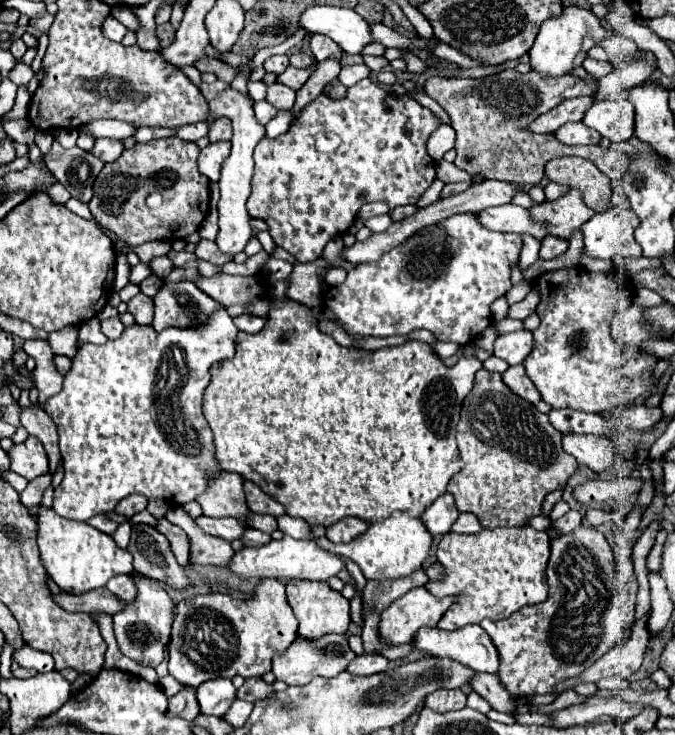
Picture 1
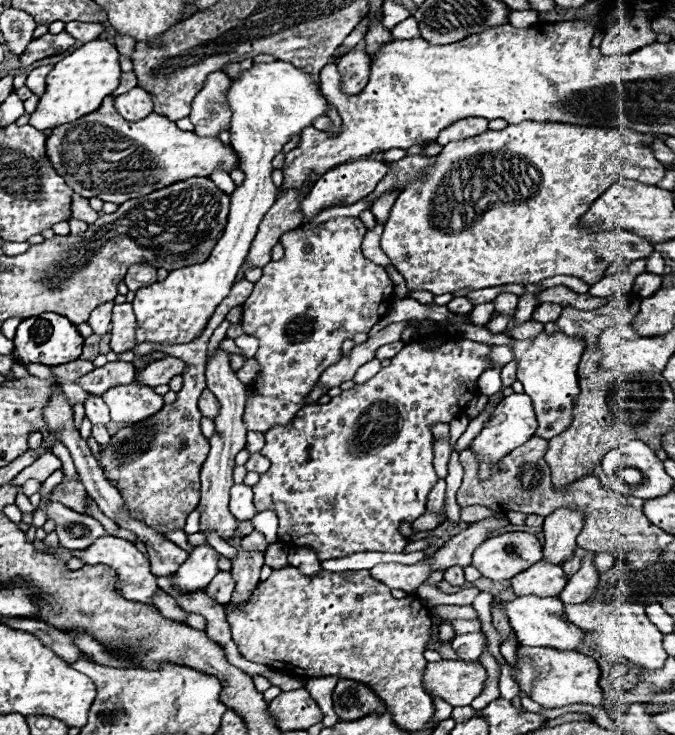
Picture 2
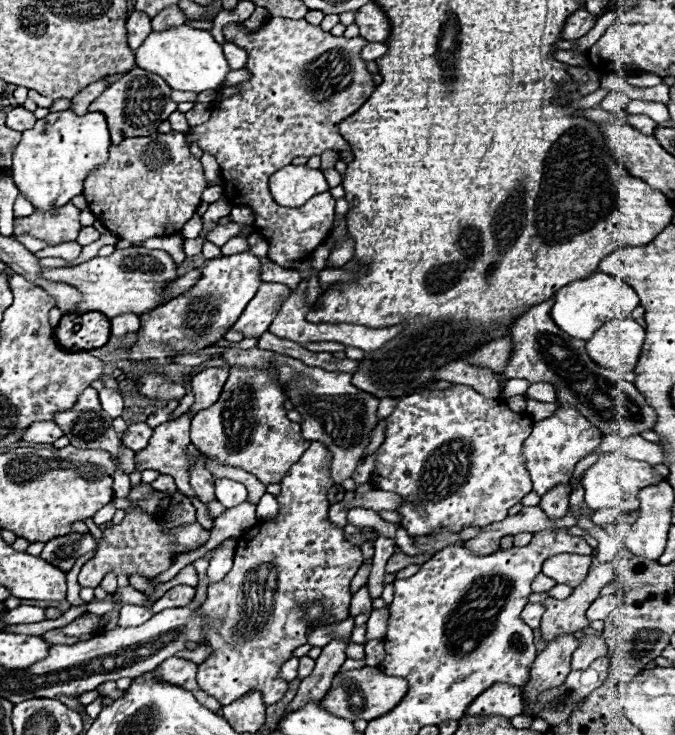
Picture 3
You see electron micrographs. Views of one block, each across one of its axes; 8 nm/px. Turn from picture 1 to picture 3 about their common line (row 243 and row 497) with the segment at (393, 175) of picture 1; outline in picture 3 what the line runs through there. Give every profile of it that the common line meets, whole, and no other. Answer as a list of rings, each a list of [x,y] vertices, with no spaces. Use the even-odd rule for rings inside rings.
[[[310,444],[298,464],[294,464],[280,482],[280,494],[276,496],[280,506],[278,514],[270,520],[260,520],[242,538],[238,538],[232,570],[220,582],[212,582],[208,586],[208,600],[202,604],[202,612],[208,620],[206,644],[212,646],[214,654],[198,666],[196,680],[200,688],[214,696],[222,706],[232,704],[252,690],[262,692],[266,706],[278,702],[288,690],[288,682],[284,682],[278,672],[280,666],[292,658],[294,648],[306,644],[306,634],[310,630],[340,622],[348,616],[352,598],[350,582],[364,558],[360,546],[354,546],[344,538],[344,528],[332,524],[328,518],[328,490],[334,486],[334,480],[330,480],[330,460],[332,456],[324,444]],[[308,600],[322,600],[330,618],[316,624],[304,622],[300,606]]]

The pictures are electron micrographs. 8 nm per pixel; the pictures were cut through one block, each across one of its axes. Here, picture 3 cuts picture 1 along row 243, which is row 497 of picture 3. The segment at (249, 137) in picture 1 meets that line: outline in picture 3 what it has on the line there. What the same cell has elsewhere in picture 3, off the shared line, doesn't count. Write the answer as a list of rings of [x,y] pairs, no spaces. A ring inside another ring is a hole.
[[[222,478],[216,482],[216,498],[226,506],[226,508],[234,508],[238,504],[242,504],[248,498],[248,490],[244,484]]]

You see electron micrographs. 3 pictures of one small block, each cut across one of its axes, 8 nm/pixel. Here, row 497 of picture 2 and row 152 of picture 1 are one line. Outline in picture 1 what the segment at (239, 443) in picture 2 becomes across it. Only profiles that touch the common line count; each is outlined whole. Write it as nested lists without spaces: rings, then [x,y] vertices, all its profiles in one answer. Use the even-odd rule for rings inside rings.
[[[230,142],[208,144],[206,148],[202,148],[198,156],[198,170],[204,176],[208,176],[212,182],[216,182],[220,178],[222,162],[228,158],[228,154],[230,154]]]

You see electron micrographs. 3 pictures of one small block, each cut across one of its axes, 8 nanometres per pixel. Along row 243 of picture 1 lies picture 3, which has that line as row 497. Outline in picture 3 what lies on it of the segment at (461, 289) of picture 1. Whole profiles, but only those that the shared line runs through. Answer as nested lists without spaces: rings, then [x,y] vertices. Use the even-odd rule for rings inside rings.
[[[450,384],[444,390],[430,390],[430,392],[422,392],[422,394],[408,394],[406,398],[402,398],[396,406],[396,410],[388,416],[388,428],[386,428],[386,440],[384,444],[378,448],[378,460],[376,466],[372,470],[372,484],[378,490],[386,490],[386,492],[396,492],[404,498],[404,506],[402,510],[398,510],[402,514],[402,522],[400,526],[404,526],[408,530],[410,536],[422,536],[428,532],[436,532],[444,526],[454,528],[454,530],[462,530],[468,526],[488,526],[492,522],[500,522],[508,516],[508,510],[518,504],[528,492],[532,492],[532,480],[528,470],[524,468],[524,460],[520,456],[522,452],[522,442],[526,440],[526,436],[530,436],[532,432],[532,418],[520,412],[512,412],[504,402],[494,400],[494,398],[484,398],[482,394],[478,394],[476,390],[472,390],[470,386],[464,384]]]

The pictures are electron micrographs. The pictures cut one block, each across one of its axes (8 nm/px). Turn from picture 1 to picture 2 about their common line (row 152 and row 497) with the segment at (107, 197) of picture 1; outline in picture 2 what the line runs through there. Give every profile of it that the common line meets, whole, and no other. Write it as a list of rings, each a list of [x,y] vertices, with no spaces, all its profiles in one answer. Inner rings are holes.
[[[248,280],[236,282],[232,286],[230,296],[216,308],[212,320],[208,322],[206,330],[198,340],[190,344],[172,344],[170,348],[158,348],[158,344],[140,344],[138,348],[134,348],[136,354],[164,352],[182,358],[188,364],[186,372],[182,374],[184,386],[176,394],[174,404],[164,404],[162,412],[156,412],[154,416],[140,420],[138,424],[130,424],[112,434],[110,442],[100,446],[98,464],[104,470],[106,480],[110,480],[110,484],[120,490],[124,498],[124,508],[130,510],[130,516],[134,516],[136,520],[144,520],[146,526],[154,528],[162,536],[172,530],[182,530],[188,514],[198,506],[198,474],[208,454],[208,438],[202,436],[202,415],[197,406],[198,398],[206,388],[206,346],[212,332],[220,326],[228,310],[246,302],[246,296],[250,296],[252,286],[254,284]]]

